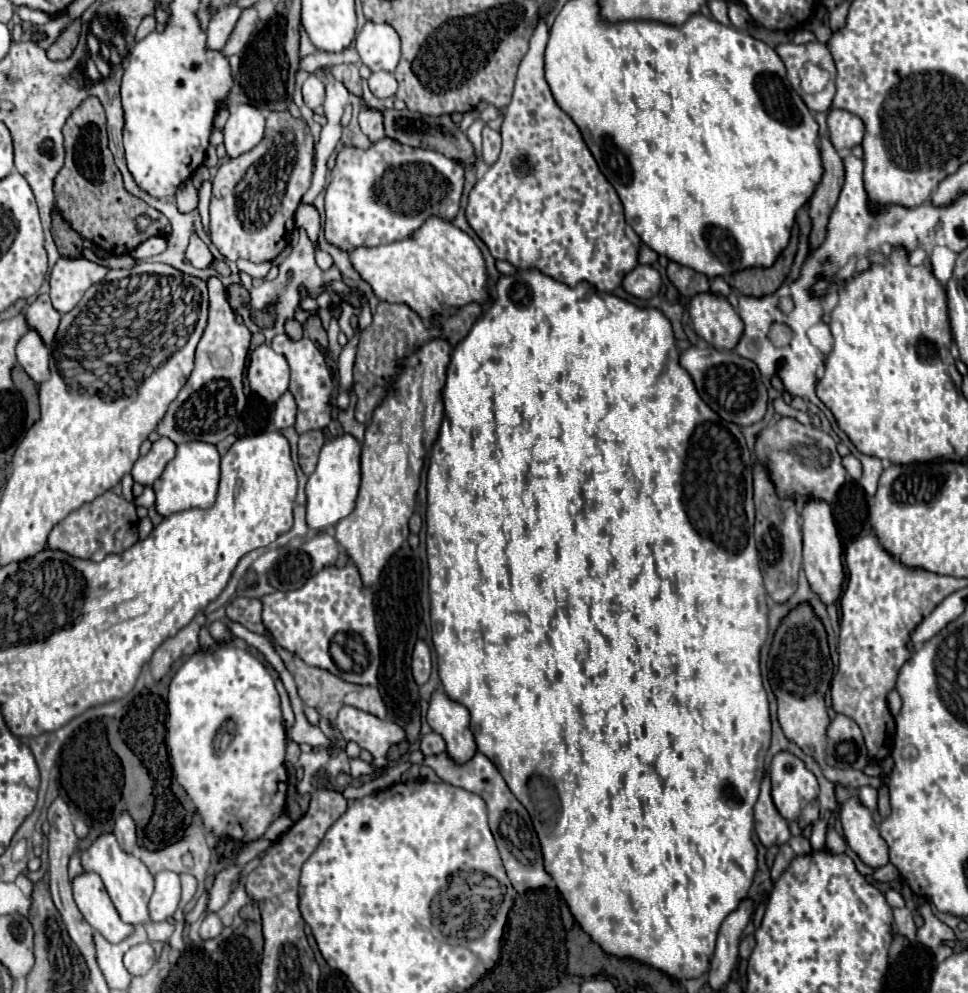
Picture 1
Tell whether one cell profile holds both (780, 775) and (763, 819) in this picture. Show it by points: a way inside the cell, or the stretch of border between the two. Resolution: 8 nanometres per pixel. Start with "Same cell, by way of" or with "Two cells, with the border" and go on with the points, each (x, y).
Two cells, with the border (767, 773), (771, 780), (772, 802), (774, 802), (774, 806), (780, 813), (780, 816), (789, 823)

